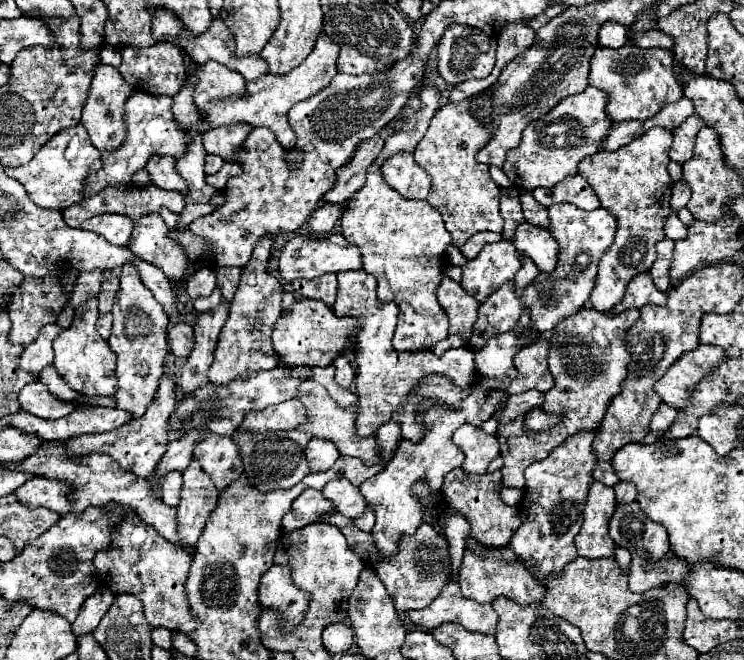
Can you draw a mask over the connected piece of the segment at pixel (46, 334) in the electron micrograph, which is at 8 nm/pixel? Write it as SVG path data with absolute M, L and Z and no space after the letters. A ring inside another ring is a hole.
M48 324L44 326L44 330L40 330L38 338L26 346L26 350L22 352L20 358L20 368L24 368L26 372L38 374L44 366L54 362L54 350L52 350L52 342L54 338L60 334L60 328L56 324Z

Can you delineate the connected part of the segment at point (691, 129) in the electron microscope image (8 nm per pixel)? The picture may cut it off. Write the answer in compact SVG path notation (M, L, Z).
M690 116L688 120L682 122L682 126L678 126L674 130L674 144L670 148L670 160L678 162L678 164L684 164L694 156L696 134L702 126L706 126L706 124L700 116Z

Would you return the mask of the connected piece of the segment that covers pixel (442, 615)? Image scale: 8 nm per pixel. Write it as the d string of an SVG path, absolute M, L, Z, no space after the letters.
M456 582L444 584L442 592L422 610L410 610L410 620L416 626L432 630L444 622L462 624L468 632L480 634L496 634L498 614L490 604L478 604L460 594L460 586Z

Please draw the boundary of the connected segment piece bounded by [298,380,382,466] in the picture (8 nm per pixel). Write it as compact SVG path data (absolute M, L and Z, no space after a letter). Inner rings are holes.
M304 380L300 384L298 398L300 398L300 402L304 402L304 406L306 406L308 414L310 414L310 420L306 424L302 424L300 430L310 432L316 438L332 440L338 446L340 454L360 458L366 466L374 466L374 464L380 464L382 462L382 454L380 454L380 450L376 446L376 436L364 436L364 438L360 438L356 434L356 414L358 414L358 406L348 406L348 408L336 406L336 402L332 402L332 398L328 396L326 388L320 386L318 382L312 382L312 380Z

